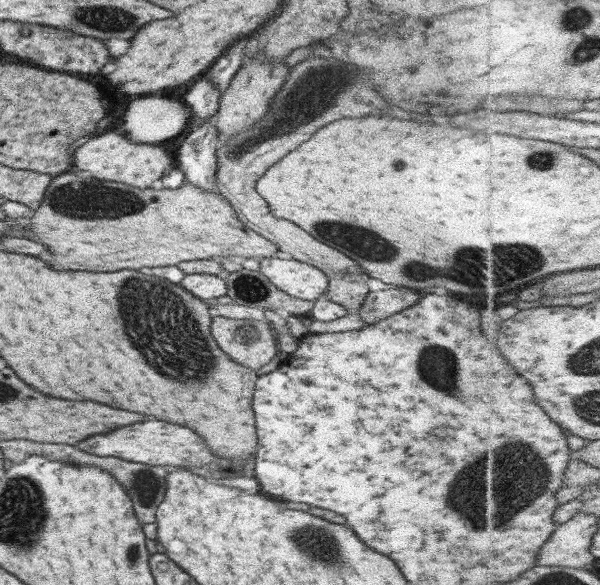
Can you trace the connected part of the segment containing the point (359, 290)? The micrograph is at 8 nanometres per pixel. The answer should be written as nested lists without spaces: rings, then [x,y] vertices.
[[[324,57],[308,58],[289,71],[283,86],[271,99],[269,112],[262,120],[251,126],[248,132],[236,134],[224,145],[219,144],[217,148],[217,193],[230,203],[238,219],[246,227],[273,241],[280,251],[290,253],[292,259],[323,271],[329,277],[326,298],[343,305],[348,313],[357,313],[370,292],[366,284],[369,275],[365,269],[356,261],[350,261],[350,257],[342,255],[340,251],[310,237],[299,225],[274,217],[268,203],[256,193],[254,185],[266,173],[268,167],[278,163],[300,143],[308,141],[320,127],[342,117],[362,117],[362,115],[370,115],[372,111],[374,113],[384,111],[388,107],[388,101],[374,91],[374,85],[368,83],[370,81],[366,81],[366,73],[362,73],[362,69],[354,65],[346,65],[342,61],[324,59]]]

